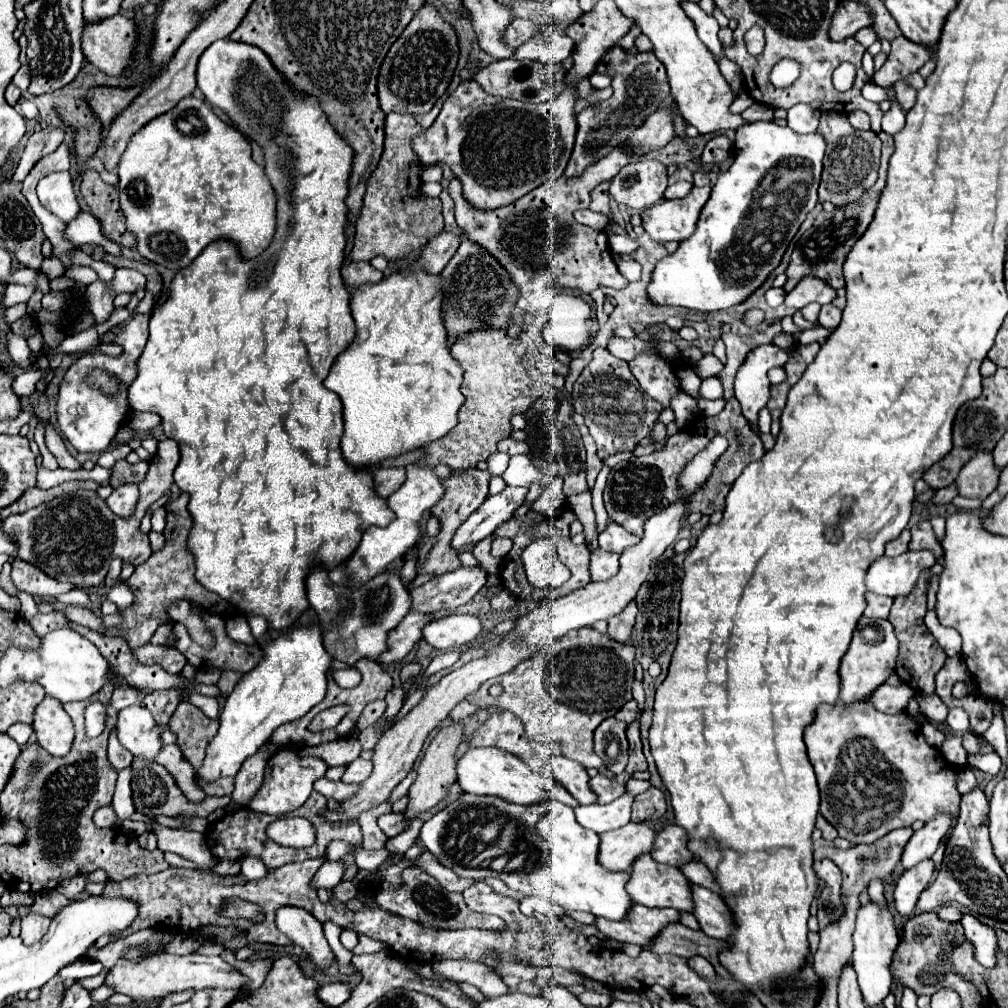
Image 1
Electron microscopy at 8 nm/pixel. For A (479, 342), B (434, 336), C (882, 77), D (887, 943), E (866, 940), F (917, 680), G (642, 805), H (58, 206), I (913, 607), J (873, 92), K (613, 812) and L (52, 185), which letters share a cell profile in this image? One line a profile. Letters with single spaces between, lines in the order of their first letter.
A
B
C
D E
F I
G
H L
J
K

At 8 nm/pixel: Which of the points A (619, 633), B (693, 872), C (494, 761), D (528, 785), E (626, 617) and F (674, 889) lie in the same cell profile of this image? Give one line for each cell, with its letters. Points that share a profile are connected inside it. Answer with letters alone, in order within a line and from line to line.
A E
B
C D
F

